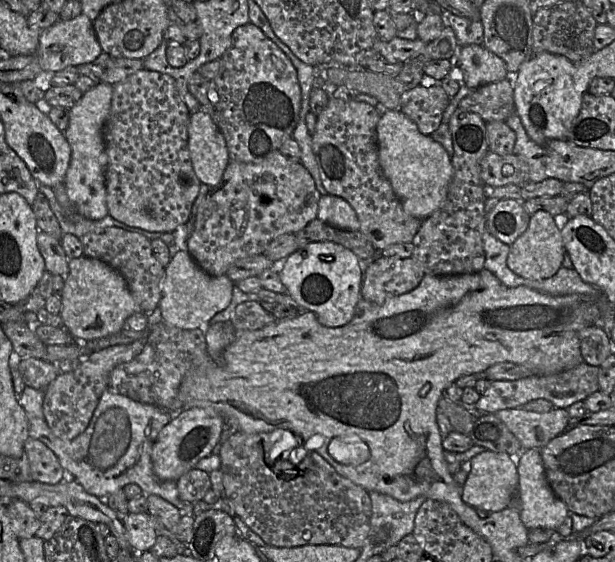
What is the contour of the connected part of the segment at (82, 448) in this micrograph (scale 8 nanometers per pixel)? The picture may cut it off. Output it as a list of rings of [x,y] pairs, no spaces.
[[[26,386],[18,396],[24,409],[29,437],[44,443],[57,456],[67,475],[91,495],[106,499],[127,484],[137,484],[144,495],[157,495],[177,507],[182,516],[194,515],[193,503],[179,498],[176,481],[162,481],[154,474],[151,451],[162,428],[172,418],[171,412],[157,406],[134,401],[105,390],[89,425],[73,440],[58,438],[49,428],[43,413],[45,392]]]

